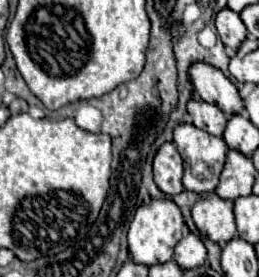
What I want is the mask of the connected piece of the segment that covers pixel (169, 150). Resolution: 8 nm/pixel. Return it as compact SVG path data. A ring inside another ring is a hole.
M167 142L159 148L153 160L153 174L155 174L155 184L163 194L173 196L183 192L183 184L181 184L183 160L173 142Z

